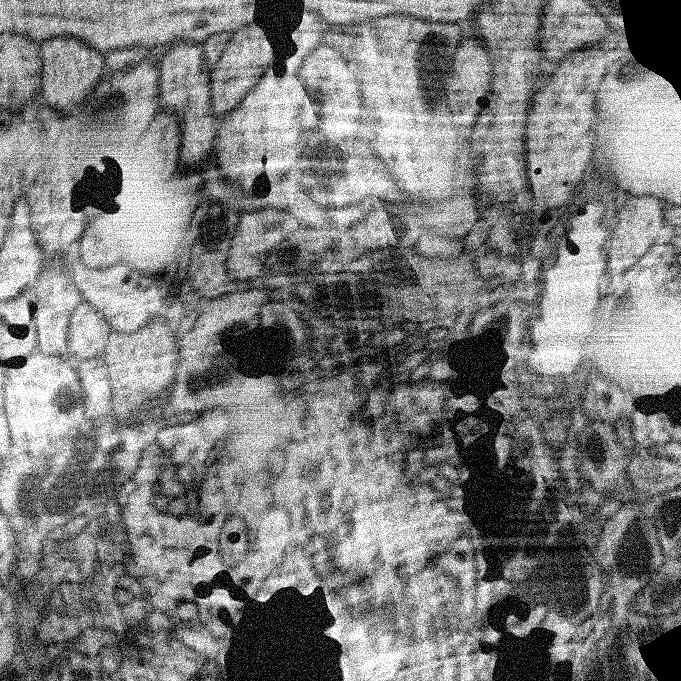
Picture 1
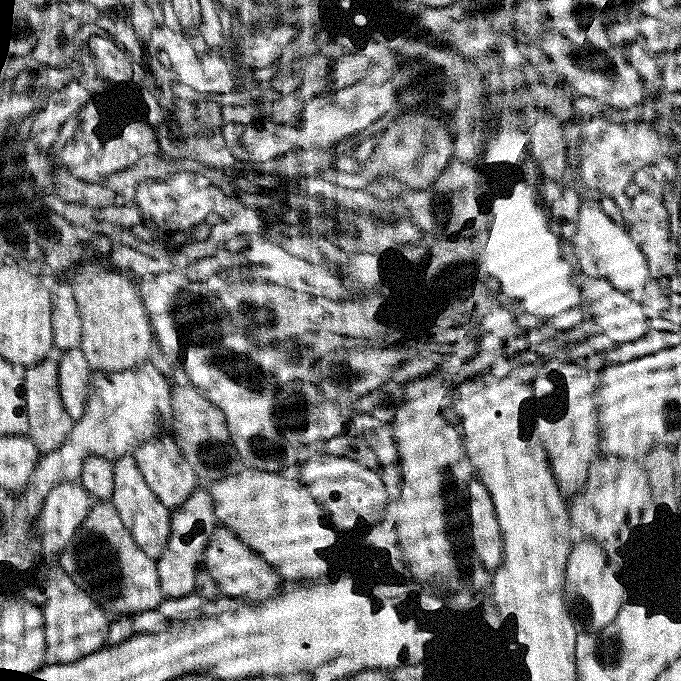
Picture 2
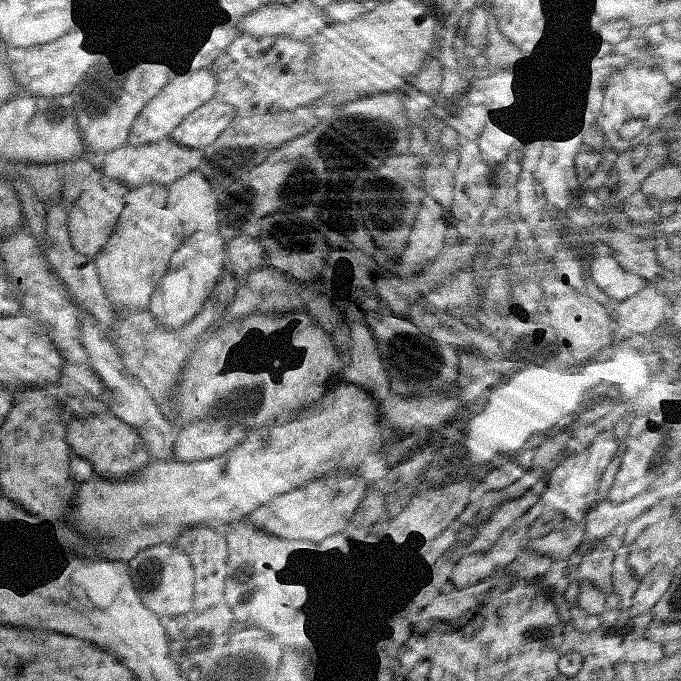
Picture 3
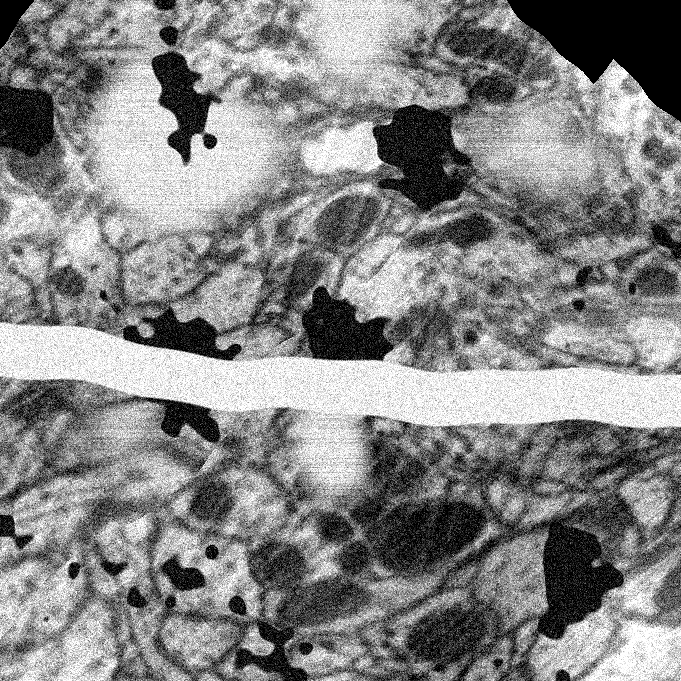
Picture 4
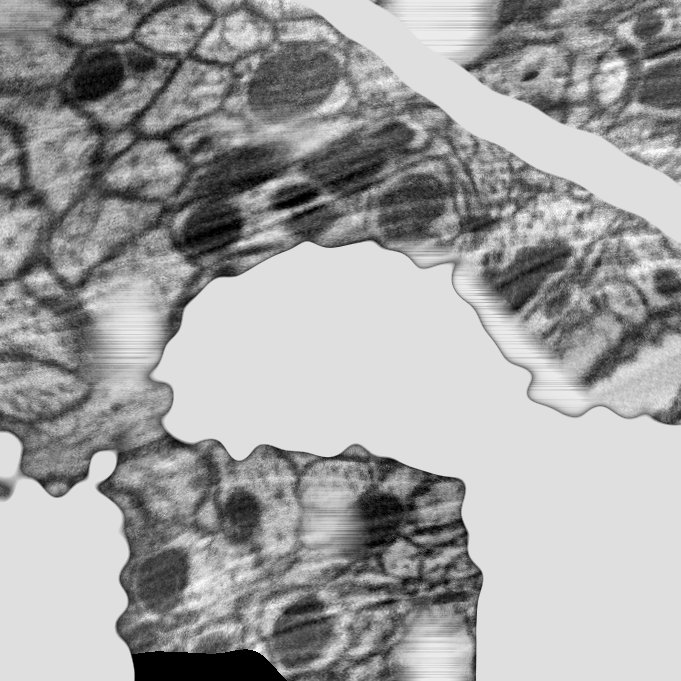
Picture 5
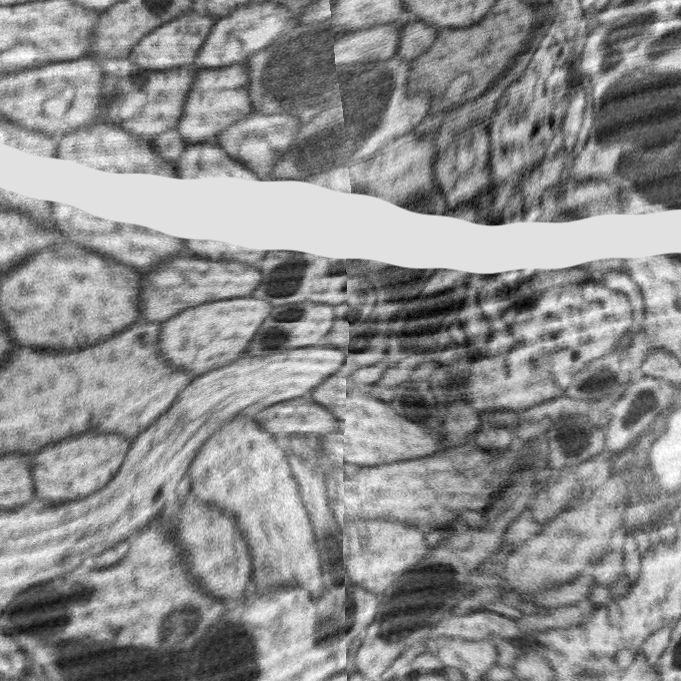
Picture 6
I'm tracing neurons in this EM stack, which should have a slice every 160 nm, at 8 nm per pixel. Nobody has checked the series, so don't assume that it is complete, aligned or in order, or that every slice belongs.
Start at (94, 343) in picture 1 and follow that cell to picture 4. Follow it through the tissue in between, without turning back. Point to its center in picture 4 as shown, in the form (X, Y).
(488, 668)

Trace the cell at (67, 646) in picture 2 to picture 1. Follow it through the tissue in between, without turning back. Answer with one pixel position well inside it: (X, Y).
(71, 69)

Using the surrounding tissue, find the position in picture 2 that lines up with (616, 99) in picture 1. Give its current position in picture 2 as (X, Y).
(623, 491)

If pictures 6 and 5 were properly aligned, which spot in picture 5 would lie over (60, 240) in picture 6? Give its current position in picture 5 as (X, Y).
(21, 185)

